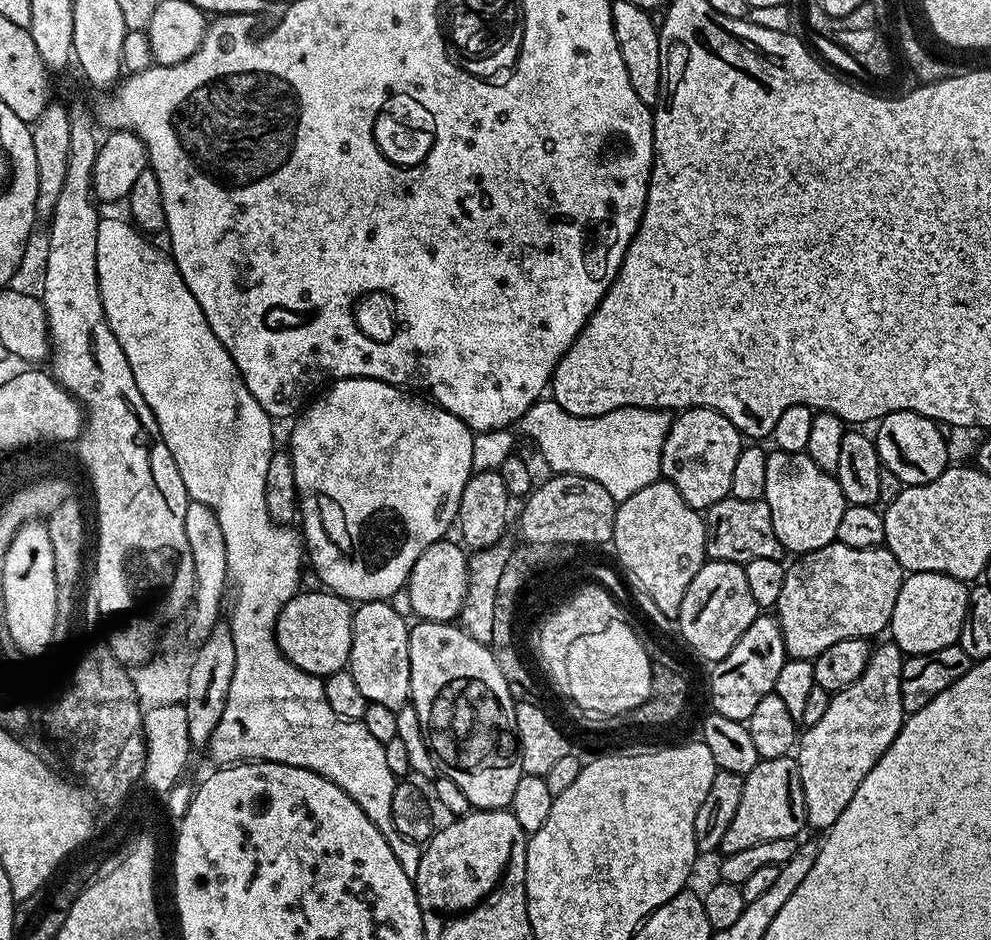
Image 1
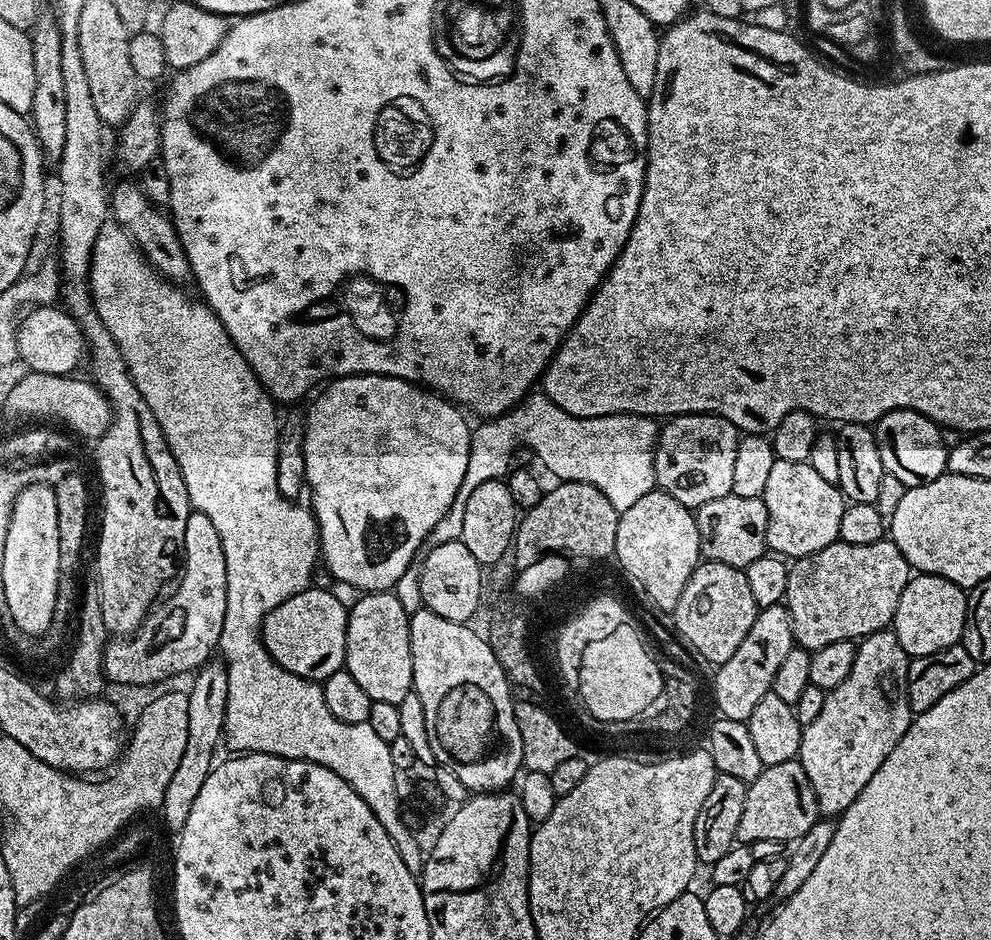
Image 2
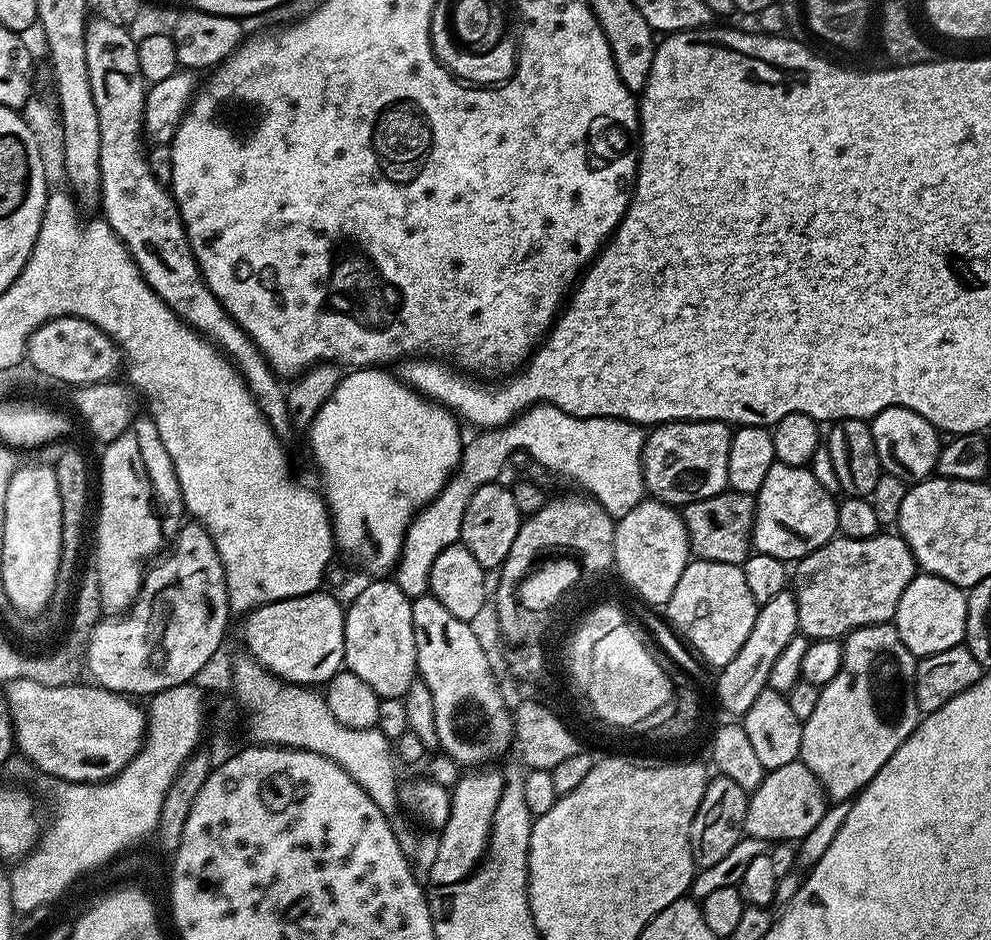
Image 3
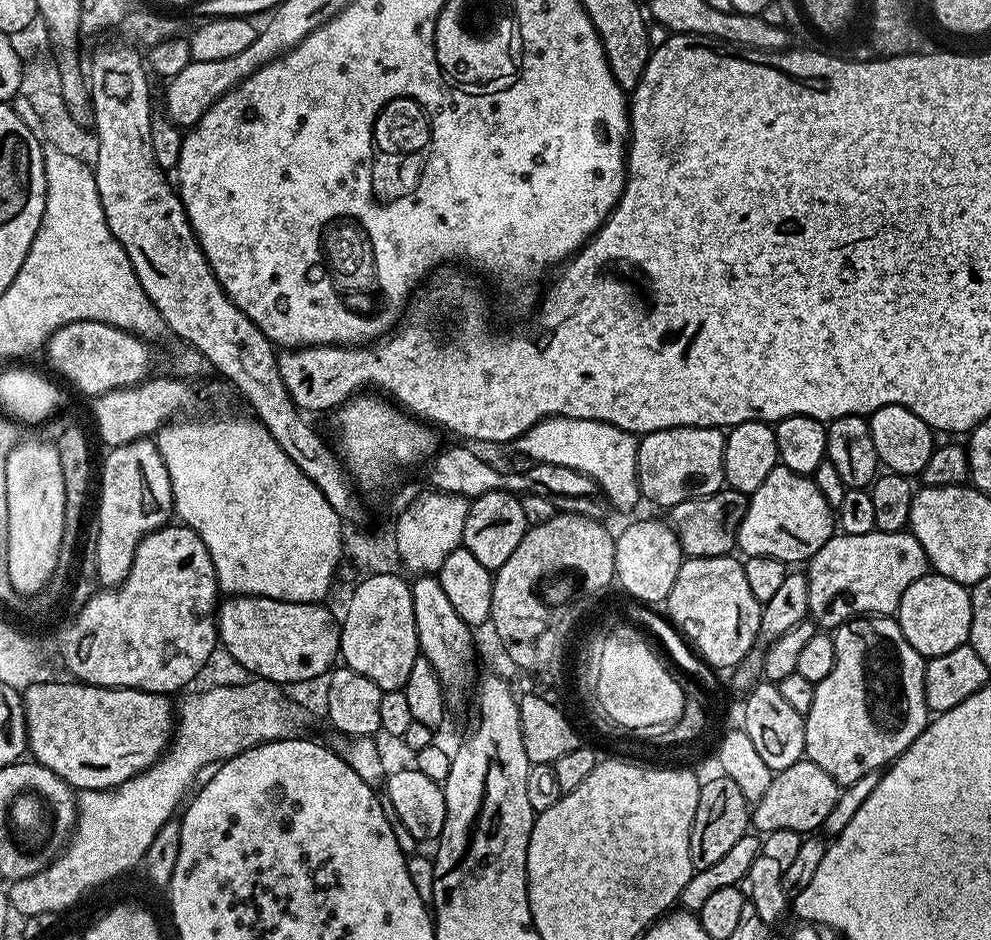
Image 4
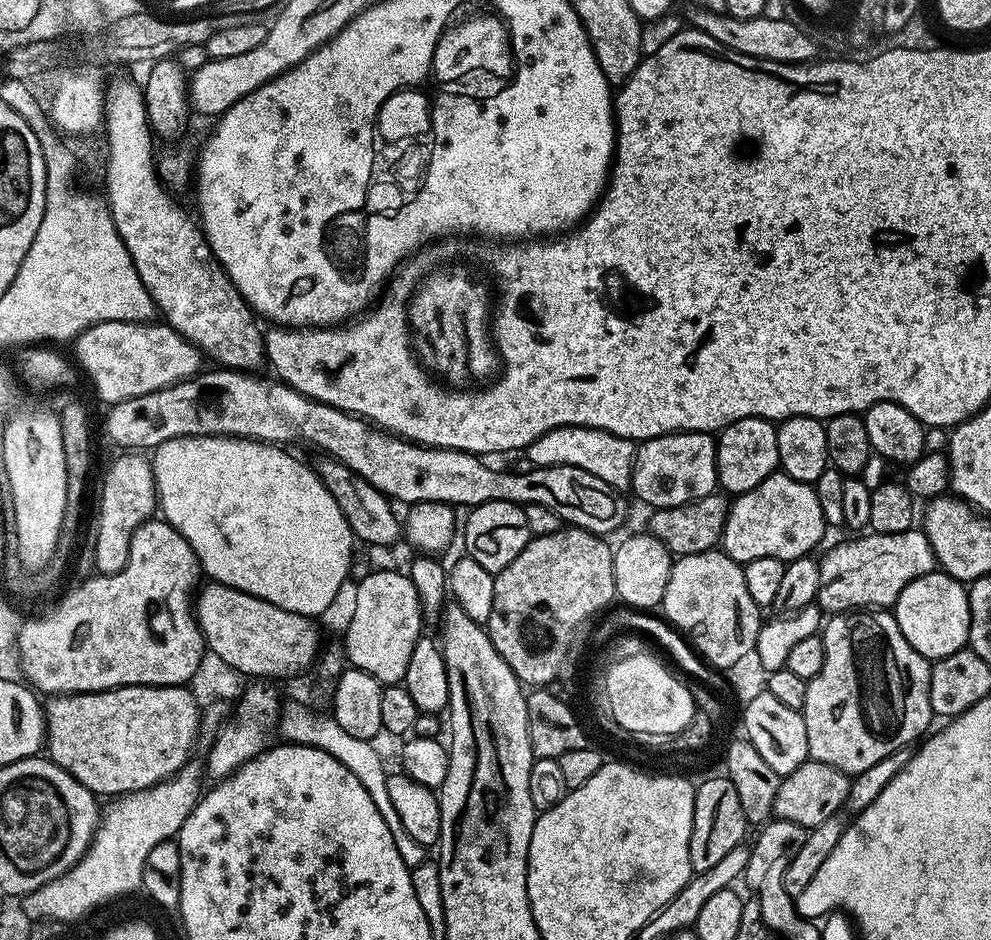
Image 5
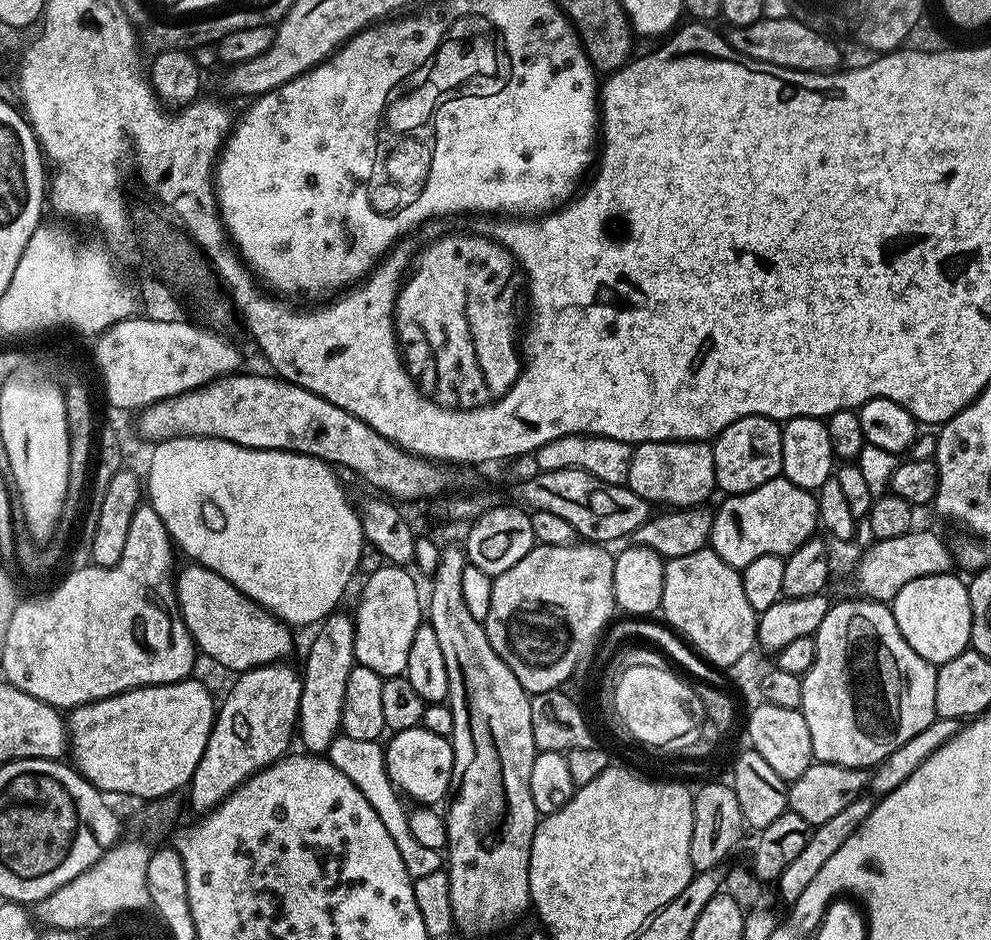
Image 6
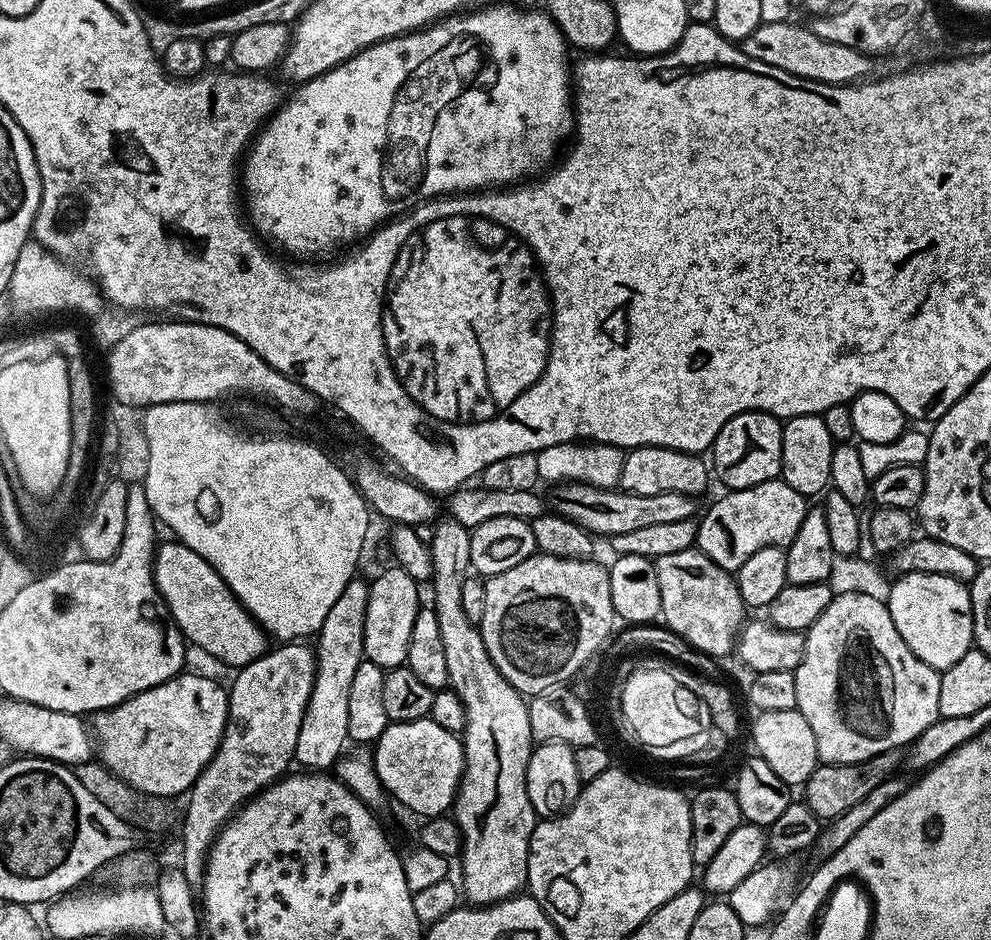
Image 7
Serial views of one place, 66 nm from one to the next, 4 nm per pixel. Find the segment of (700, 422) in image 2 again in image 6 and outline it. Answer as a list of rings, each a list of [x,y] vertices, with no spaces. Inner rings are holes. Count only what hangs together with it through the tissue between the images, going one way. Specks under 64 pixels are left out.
[[[649,440],[647,444],[635,445],[628,467],[626,487],[634,494],[638,494],[638,498],[647,500],[652,506],[664,504],[660,506],[671,506],[679,510],[707,505],[712,492],[717,491],[712,444],[703,440]]]

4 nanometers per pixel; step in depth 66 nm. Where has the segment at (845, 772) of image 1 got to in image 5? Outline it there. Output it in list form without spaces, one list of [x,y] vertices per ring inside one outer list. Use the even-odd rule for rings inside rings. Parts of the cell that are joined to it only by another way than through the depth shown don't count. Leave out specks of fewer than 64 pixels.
[[[891,611],[838,612],[829,620],[832,621],[829,624],[827,621],[822,628],[826,662],[822,662],[822,670],[808,681],[806,690],[803,714],[808,755],[818,762],[826,762],[826,766],[834,766],[839,772],[855,774],[874,766],[886,754],[915,745],[929,731],[928,723],[934,720],[930,706],[932,664],[906,642]]]

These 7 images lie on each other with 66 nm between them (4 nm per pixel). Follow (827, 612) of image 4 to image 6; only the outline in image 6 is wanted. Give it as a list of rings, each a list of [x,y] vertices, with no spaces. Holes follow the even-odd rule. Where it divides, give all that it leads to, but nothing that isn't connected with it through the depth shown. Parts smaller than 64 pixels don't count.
[[[913,530],[900,538],[876,540],[860,556],[856,564],[856,588],[861,597],[881,602],[890,602],[914,578],[943,576],[954,568],[954,557],[949,541],[943,540],[936,532]]]

